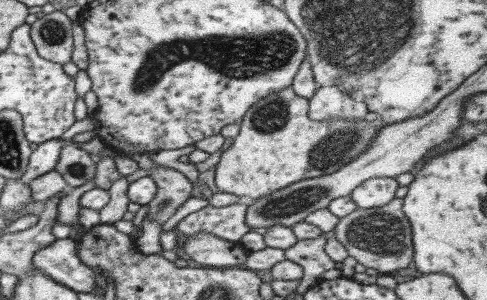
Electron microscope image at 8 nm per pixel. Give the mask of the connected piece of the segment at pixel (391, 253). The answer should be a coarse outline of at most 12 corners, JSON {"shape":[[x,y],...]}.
{"shape":[[394,197],[356,207],[333,237],[388,275],[413,260],[411,226]]}

